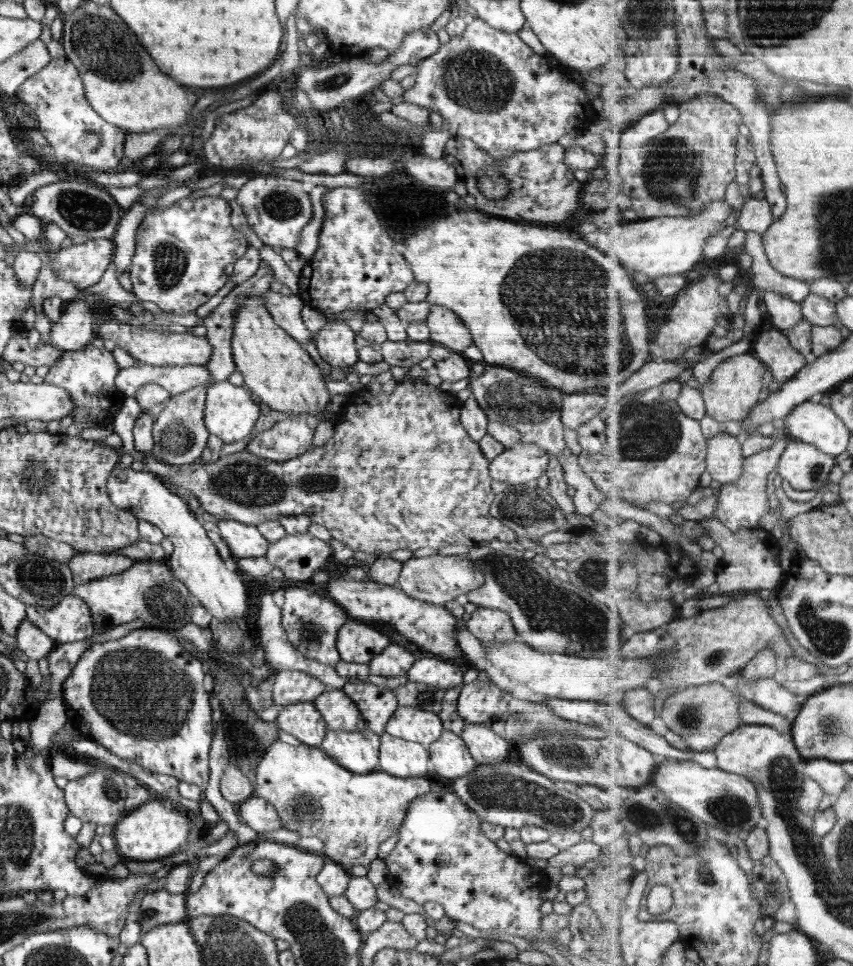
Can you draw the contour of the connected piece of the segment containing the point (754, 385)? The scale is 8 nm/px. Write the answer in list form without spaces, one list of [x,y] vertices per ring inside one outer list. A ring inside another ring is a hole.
[[[755,352],[735,355],[720,363],[702,388],[708,403],[709,414],[721,425],[730,420],[744,421],[750,418],[754,409],[765,400],[764,376],[768,372],[768,367],[769,364],[757,354],[755,356]]]

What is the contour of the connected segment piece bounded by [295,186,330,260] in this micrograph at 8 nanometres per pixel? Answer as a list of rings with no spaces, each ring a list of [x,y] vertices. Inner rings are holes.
[[[316,186],[308,192],[308,199],[312,203],[312,218],[308,224],[300,231],[300,236],[296,245],[298,255],[304,257],[306,260],[312,259],[319,246],[319,235],[322,228],[324,217],[324,207],[321,198],[330,188],[326,186]]]

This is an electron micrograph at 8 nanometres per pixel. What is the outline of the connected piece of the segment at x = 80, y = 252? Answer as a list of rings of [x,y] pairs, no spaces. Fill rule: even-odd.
[[[88,239],[47,254],[52,272],[84,291],[88,286],[94,286],[108,268],[115,254],[115,244],[111,239]]]

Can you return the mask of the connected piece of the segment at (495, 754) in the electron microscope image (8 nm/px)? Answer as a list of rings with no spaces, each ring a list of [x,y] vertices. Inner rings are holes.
[[[466,723],[461,737],[477,765],[508,761],[510,745],[485,724]]]

